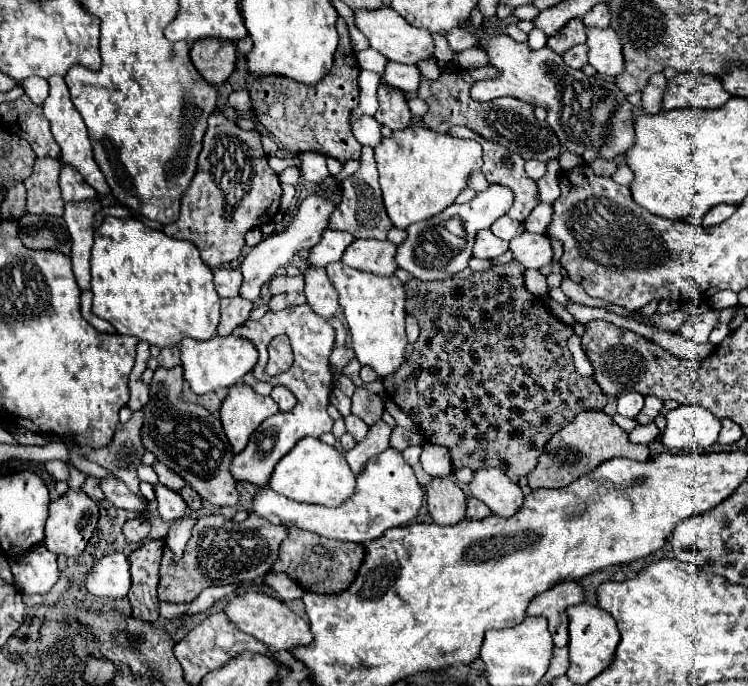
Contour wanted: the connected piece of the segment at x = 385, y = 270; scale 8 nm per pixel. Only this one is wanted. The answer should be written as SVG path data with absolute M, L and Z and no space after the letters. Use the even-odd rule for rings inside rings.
M356 239L342 255L342 261L354 269L368 271L380 277L392 277L398 269L396 245L392 241Z

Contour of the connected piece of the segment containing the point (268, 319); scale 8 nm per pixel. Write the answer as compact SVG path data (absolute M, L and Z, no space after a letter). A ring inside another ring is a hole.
M300 305L300 307L282 309L282 311L270 311L258 321L248 319L238 329L238 335L252 341L260 353L258 363L252 371L254 377L258 381L272 383L273 386L288 387L294 393L294 397L298 399L298 403L292 411L276 413L276 415L268 417L266 421L262 421L262 425L252 433L246 449L242 453L234 455L234 459L232 459L230 473L236 481L248 481L256 487L266 487L276 463L302 437L320 437L332 429L334 421L326 413L326 407L328 407L328 399L332 393L332 379L334 379L330 363L328 363L328 357L334 349L334 327L326 319L322 319L320 315L314 315L308 305ZM278 335L288 335L288 339L292 343L292 351L294 351L294 365L286 373L270 377L264 373L264 367L268 363L268 345Z

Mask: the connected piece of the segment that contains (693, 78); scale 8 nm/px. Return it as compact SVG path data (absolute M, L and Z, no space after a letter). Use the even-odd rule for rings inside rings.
M678 73L668 81L668 89L662 99L662 111L680 107L718 109L730 99L722 83L714 75L706 73Z

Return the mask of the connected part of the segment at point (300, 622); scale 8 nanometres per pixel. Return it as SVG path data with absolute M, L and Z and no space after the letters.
M242 593L242 595L236 595L224 607L224 613L236 625L236 629L256 637L258 641L262 641L264 645L268 645L274 651L278 651L278 649L292 651L292 647L306 645L306 643L312 641L312 633L310 633L308 621L298 617L282 601L278 601L278 599L270 597L270 595L262 595L262 593Z

